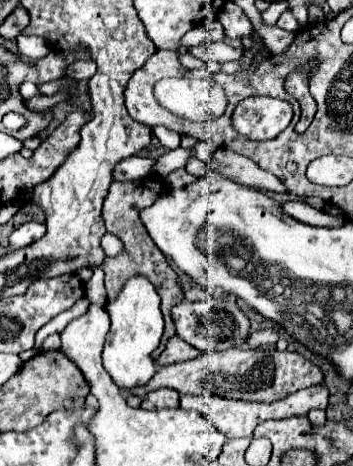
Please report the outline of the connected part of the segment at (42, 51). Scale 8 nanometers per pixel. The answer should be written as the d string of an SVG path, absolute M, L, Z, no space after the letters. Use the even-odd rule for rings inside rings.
M18 35L16 37L16 43L18 43L20 57L26 59L26 61L30 61L30 63L36 63L36 61L44 59L50 53L50 45L46 45L46 41L42 41L38 37Z

